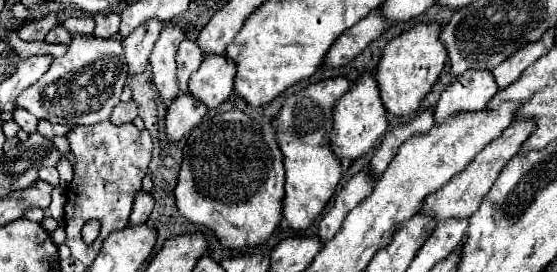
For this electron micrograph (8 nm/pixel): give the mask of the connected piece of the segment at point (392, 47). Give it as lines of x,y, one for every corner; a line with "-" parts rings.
435,23
415,25
413,29
395,37
383,49
383,55
375,73
375,79
381,91
381,101
387,113
395,117
413,115
419,109
423,97
435,85
441,69
445,67
445,61
447,61
447,51
439,41
439,25

